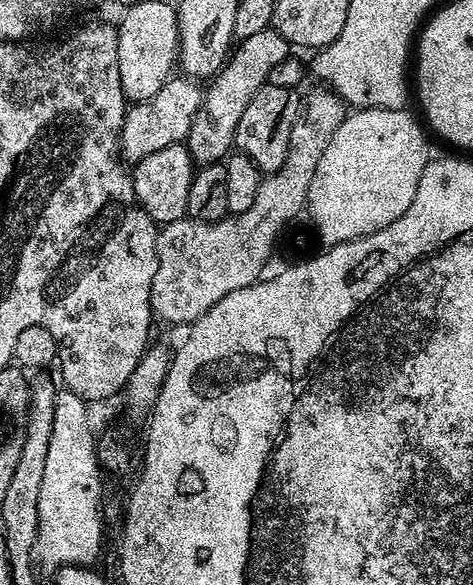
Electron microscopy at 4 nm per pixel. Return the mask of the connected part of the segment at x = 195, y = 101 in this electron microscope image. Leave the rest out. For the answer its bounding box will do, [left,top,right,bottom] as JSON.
[119,77,204,165]

